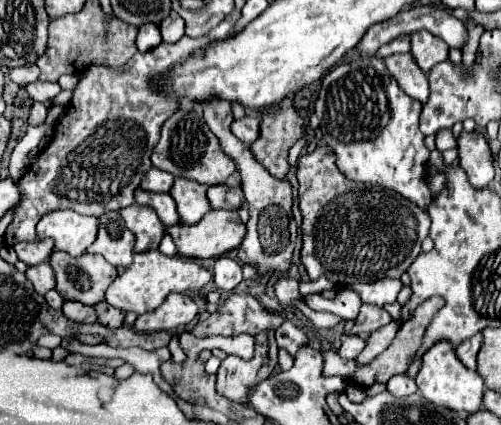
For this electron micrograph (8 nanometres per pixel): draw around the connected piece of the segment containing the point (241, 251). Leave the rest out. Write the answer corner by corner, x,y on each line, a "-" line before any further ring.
194,103
194,111
200,113
206,121
206,125
210,127
210,131
218,137
222,151
232,157
232,161
238,167
238,173
242,177
242,191
246,197
246,205
250,211
250,219
246,223
246,237
238,247
238,261
244,265
256,265
258,277
264,277
266,273
274,273
274,275
288,275
290,265
292,265
292,255
294,255
294,247
296,247
296,237
290,231
290,223
292,223
292,185
288,179
276,179
272,177
266,167
252,155
250,145
242,143
240,139
236,139
230,131
230,121
228,117
232,117
232,107
230,103
202,103
202,107
198,107

